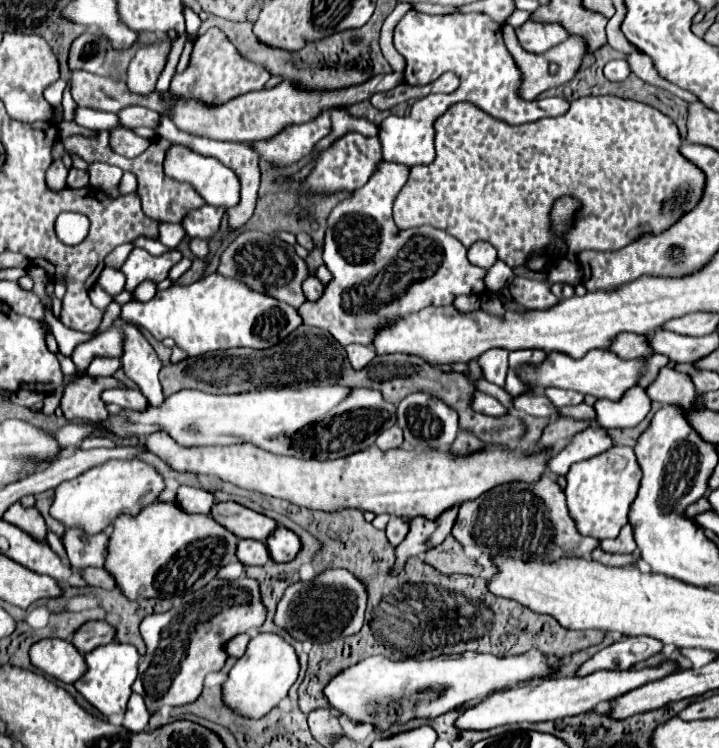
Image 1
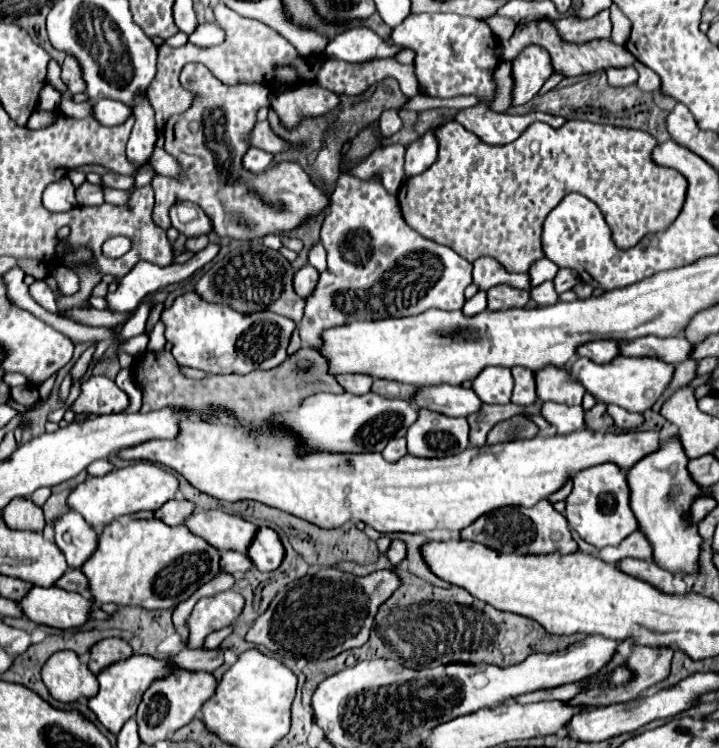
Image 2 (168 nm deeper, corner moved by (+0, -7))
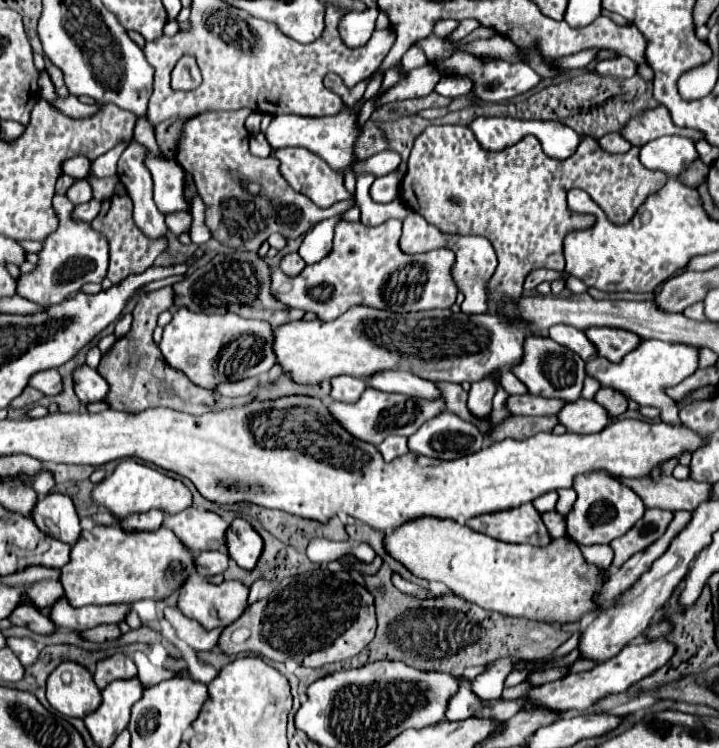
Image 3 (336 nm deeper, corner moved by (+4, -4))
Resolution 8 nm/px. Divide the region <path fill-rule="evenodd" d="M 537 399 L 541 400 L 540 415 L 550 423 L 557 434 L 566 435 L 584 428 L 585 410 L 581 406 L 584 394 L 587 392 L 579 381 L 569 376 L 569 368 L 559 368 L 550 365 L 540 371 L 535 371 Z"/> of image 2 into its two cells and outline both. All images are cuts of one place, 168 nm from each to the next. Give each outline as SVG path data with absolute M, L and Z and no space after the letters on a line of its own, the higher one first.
M550 365L535 371L537 399L562 405L581 406L587 392L579 381L569 376L569 368Z
M541 402L540 415L550 423L557 434L566 435L584 428L585 410L582 406Z

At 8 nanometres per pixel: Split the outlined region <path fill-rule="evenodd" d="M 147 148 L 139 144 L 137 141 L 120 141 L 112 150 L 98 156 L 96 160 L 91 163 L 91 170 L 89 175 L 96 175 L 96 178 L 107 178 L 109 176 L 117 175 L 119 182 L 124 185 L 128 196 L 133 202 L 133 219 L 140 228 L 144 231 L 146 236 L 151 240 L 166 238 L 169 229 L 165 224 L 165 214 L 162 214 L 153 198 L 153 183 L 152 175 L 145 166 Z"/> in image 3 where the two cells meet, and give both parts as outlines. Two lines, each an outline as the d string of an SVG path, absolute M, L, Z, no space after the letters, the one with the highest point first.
M129 141L128 148L119 156L117 178L124 185L133 202L133 219L151 240L166 238L169 229L153 198L152 175L145 166L147 148L137 141Z
M120 141L112 150L106 152L106 154L102 154L102 156L98 156L98 158L91 163L89 175L96 175L96 178L107 178L117 175L119 156L124 153L128 145L129 141Z

